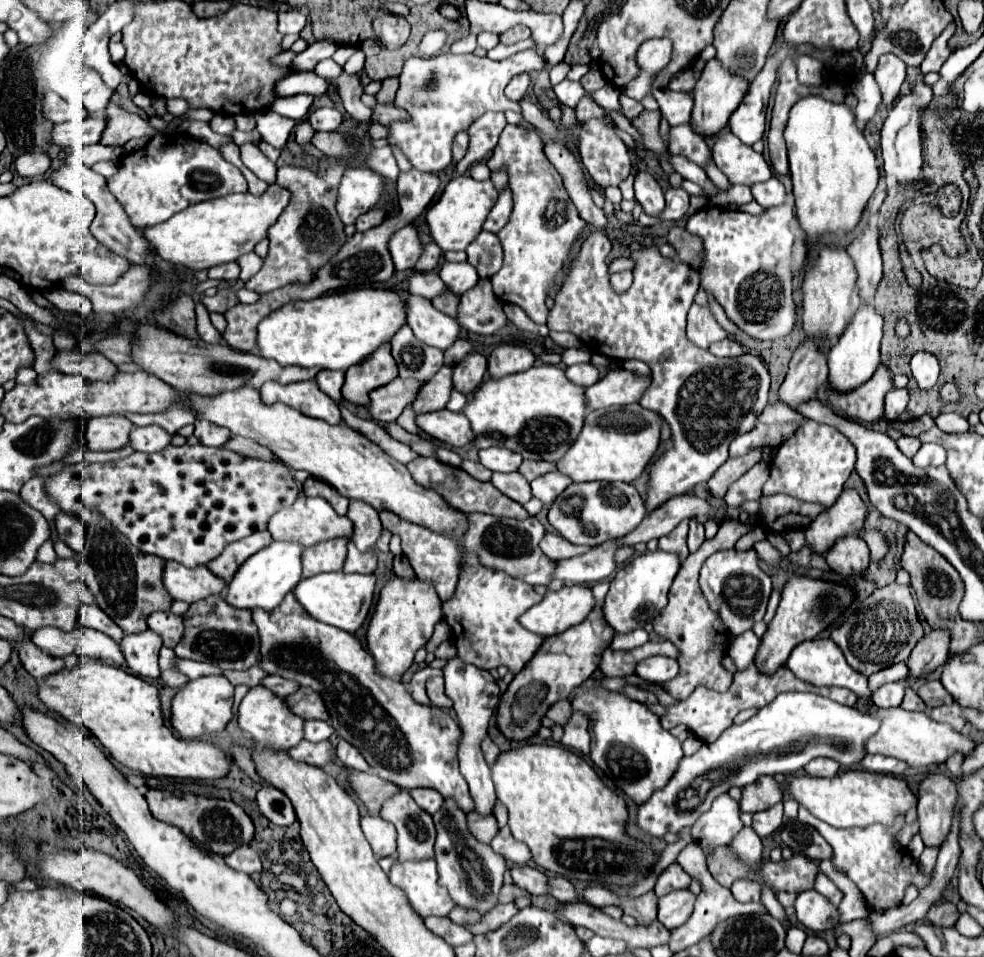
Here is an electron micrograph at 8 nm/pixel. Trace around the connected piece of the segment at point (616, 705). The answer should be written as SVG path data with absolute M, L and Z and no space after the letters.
M589 678L581 684L581 692L571 702L573 710L585 712L593 724L591 760L605 772L605 776L637 804L651 798L653 792L661 790L677 770L683 758L681 742L671 736L645 704L631 700L621 692L611 692L601 686L601 680Z

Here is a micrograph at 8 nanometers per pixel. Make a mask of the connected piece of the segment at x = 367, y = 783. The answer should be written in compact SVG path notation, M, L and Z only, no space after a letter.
M345 770L349 772L351 784L357 792L357 796L363 800L363 804L369 808L369 812L373 816L377 816L381 812L381 804L385 804L385 800L397 792L401 792L399 786L395 786L393 782L381 780L375 774L361 774L361 772L353 772L353 770Z

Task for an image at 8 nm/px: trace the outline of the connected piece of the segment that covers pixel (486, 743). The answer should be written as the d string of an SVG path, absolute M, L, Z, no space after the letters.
M485 738L483 740L483 754L485 754L485 760L489 766L493 766L497 762L497 756L501 754L501 750L497 748L497 744L491 740L491 738Z

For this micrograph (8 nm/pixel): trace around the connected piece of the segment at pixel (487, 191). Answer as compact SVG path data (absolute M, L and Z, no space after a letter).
M469 174L455 176L439 196L439 200L429 208L427 212L427 224L431 230L431 236L435 238L437 246L447 252L447 250L465 250L481 232L483 222L489 214L489 210L497 202L497 188L493 186L491 180L477 182Z

